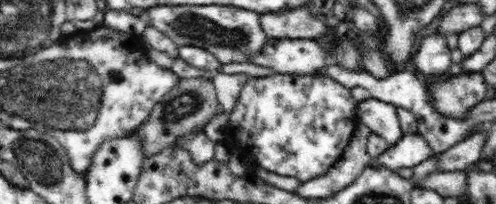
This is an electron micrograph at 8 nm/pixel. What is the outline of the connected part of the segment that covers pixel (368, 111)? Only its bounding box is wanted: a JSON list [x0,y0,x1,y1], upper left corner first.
[357,99,405,146]

